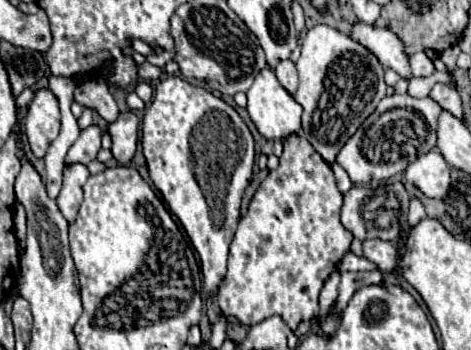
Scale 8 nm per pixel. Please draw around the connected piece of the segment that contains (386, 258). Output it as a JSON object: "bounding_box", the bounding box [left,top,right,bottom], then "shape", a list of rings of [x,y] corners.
{"bounding_box":[362,239,398,271],"shape":[[[366,239],[362,245],[364,245],[366,259],[376,263],[382,271],[394,269],[396,259],[398,259],[396,245],[392,245],[390,241],[382,241],[382,239]]]}

